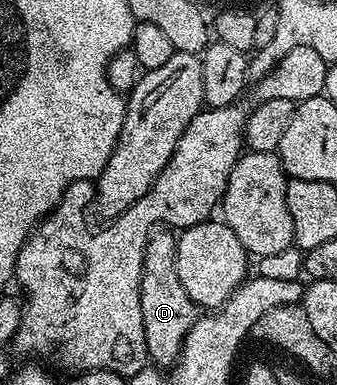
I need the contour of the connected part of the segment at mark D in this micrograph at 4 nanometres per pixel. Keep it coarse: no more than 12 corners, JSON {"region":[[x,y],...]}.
{"region":[[148,236],[142,329],[148,358],[171,365],[198,317],[176,268],[177,236]]}

